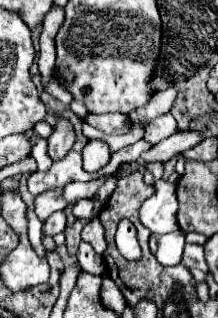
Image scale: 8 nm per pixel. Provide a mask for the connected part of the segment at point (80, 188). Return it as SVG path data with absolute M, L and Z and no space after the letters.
M103 176L88 182L70 182L64 188L62 197L66 199L68 203L83 198L90 199L108 178L110 178L110 176Z

